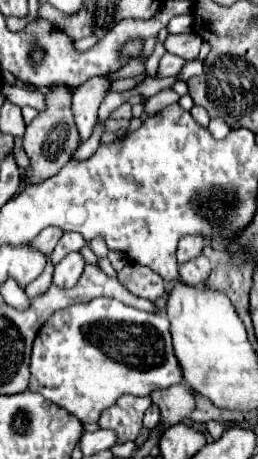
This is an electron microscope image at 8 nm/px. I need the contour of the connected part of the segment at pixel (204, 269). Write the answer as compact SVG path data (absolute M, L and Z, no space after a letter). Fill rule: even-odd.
M200 256L200 258L194 258L186 264L180 264L178 266L178 272L180 272L180 278L186 282L186 284L192 284L192 286L200 286L200 284L206 284L208 278L210 278L210 272L212 272L212 266L208 262L206 256Z

